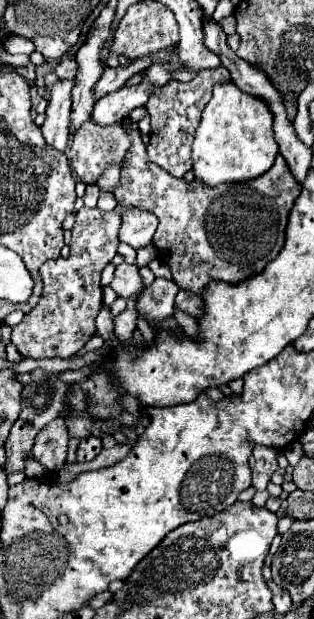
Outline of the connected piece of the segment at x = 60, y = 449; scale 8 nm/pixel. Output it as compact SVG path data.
M62 418L52 420L40 434L36 436L32 456L36 462L40 462L48 472L58 472L66 466L66 454L68 454L68 432Z

